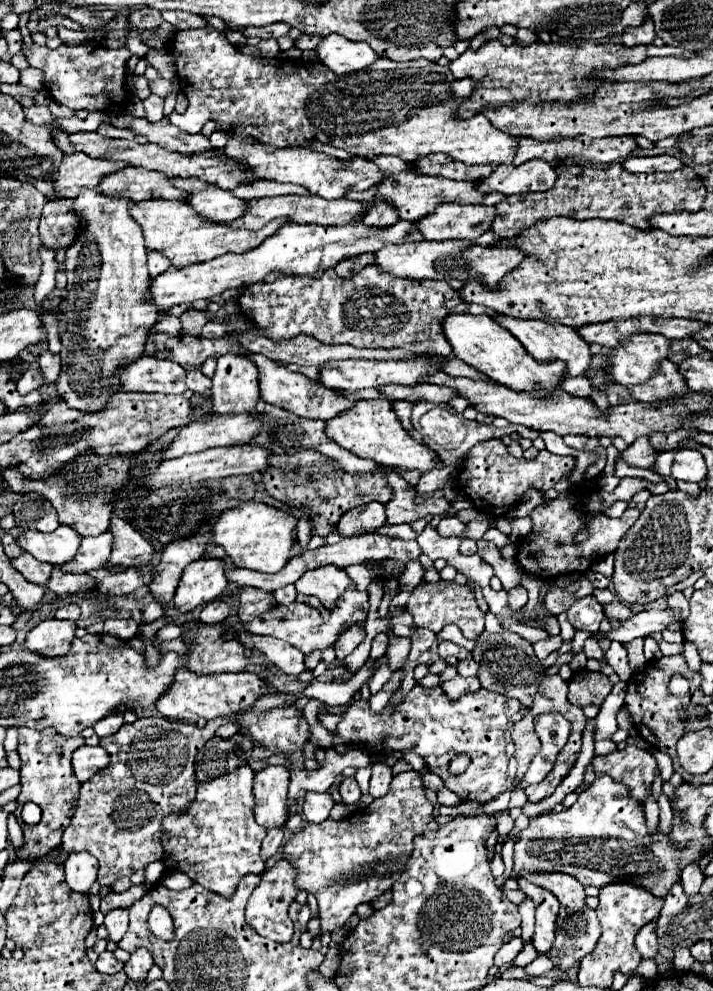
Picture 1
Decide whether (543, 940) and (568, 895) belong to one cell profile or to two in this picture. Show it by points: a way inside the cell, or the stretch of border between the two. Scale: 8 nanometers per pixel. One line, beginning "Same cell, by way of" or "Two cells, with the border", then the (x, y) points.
Two cells, with the border (519, 880), (522, 878), (527, 879), (527, 881), (547, 889), (559, 900), (559, 930), (556, 932), (556, 939), (549, 955)

